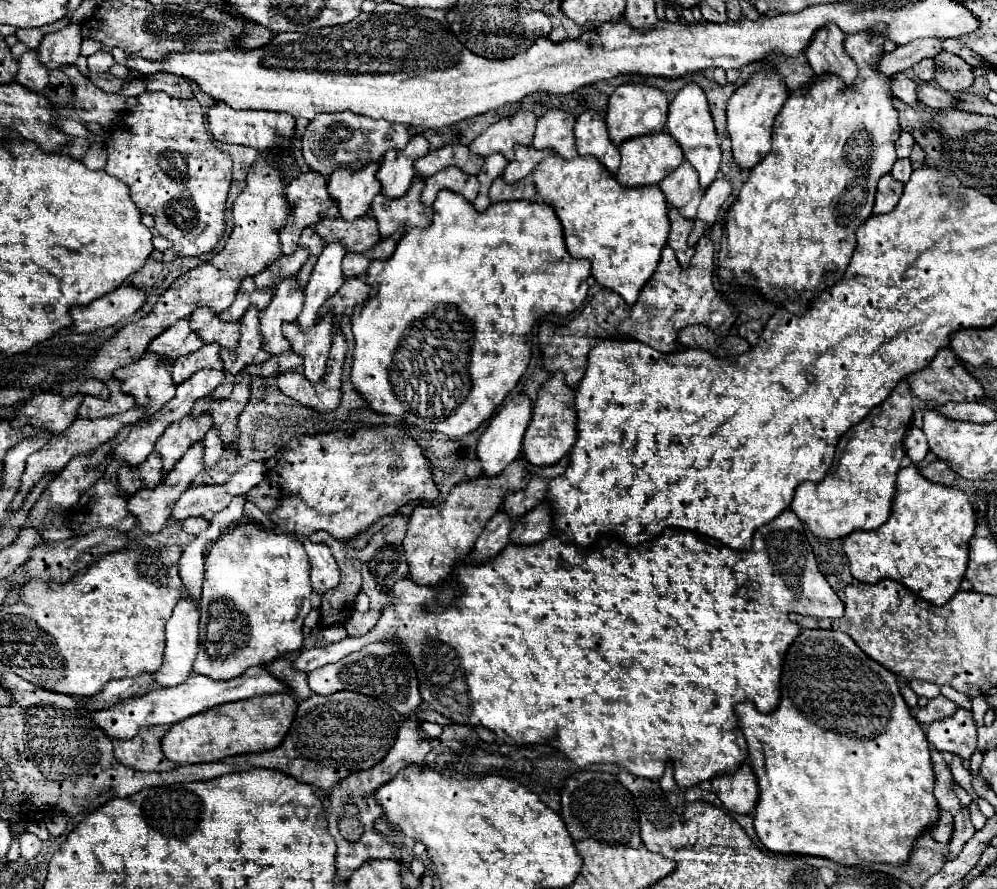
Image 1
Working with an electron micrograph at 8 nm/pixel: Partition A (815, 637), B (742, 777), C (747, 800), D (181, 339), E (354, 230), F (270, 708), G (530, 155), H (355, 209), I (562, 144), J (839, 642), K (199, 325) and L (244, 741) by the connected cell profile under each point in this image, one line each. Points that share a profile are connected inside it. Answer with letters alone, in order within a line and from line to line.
A J
B C
D
E
F L
G
H
I
K

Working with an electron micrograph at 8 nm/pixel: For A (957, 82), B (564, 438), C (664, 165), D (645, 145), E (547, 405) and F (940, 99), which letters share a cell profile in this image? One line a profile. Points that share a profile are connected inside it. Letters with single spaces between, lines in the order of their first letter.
A
B E
C D
F

